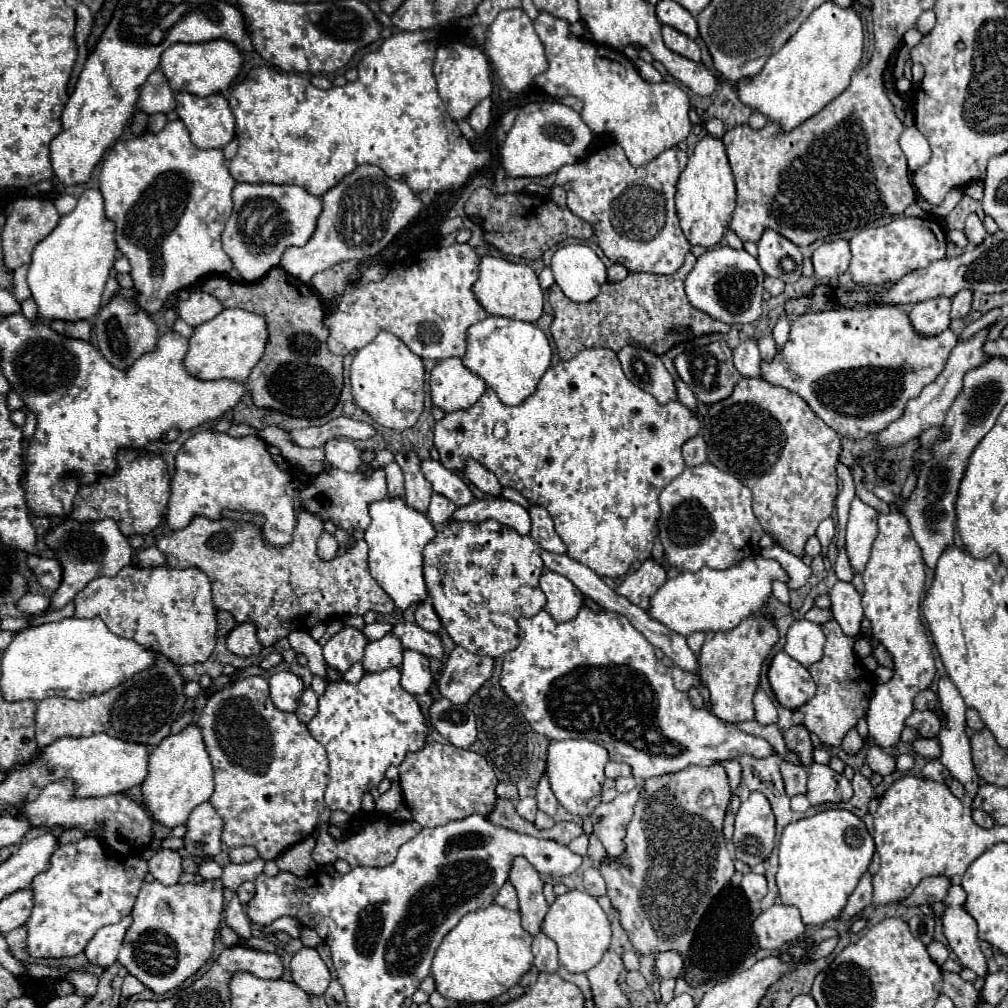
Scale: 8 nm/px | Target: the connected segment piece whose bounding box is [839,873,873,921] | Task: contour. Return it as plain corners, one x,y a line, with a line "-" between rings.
865,873
859,881
859,885
855,887
855,891
851,893
843,913
841,913
841,921
849,921
853,919
857,913
861,913
865,907
871,905
871,895
873,895
873,887
871,887
871,875

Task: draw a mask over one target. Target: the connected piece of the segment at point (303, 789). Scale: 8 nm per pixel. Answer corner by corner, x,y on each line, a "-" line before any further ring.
245,677
245,679
237,679
235,683
231,683
229,687
225,687
225,691
219,691
217,695
213,695
205,709
201,711
199,719
197,719
197,727
201,729
201,735
203,735
203,741
207,743
207,753
211,757
211,763
213,763
213,769
215,769
215,791
209,799
209,803
215,807
215,811
219,813
219,817
223,819
223,843
227,847
239,847
239,845
251,845
259,851
261,859
269,861
269,859
275,859
279,857
287,847
303,841
305,837
309,837
315,827
319,825
319,815
325,811
325,801
323,801
323,793
325,793
325,787
327,787
327,779
329,779
329,761
327,761
327,753
325,753
325,747
315,741
311,737
311,733
307,731
307,725
301,723
297,719
295,713
283,713
279,711
271,697
269,697
269,683
263,679
263,677

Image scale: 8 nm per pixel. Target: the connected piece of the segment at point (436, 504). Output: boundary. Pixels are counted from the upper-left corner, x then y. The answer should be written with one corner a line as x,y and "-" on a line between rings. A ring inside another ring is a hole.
433,493
431,497
431,503
429,503
429,509
427,509
427,517
431,519
433,525
441,525
445,521
451,519
451,515
455,513
455,503
451,503
447,497
439,495
439,493

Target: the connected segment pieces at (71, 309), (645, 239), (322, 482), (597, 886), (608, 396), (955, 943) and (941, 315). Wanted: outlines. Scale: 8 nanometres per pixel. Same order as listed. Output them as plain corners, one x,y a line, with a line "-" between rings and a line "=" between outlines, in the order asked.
85,189
77,199
77,207
63,215
57,227
33,249
27,283
39,307
39,317
81,321
97,315
105,281
113,269
117,253
115,223
105,215
103,195
99,189
=
609,145
579,163
561,167
557,179
571,183
567,207
597,231
599,247
613,263
621,263
629,271
669,275
683,265
683,259
691,249
675,213
677,179
685,165
687,153
677,147
663,151
647,165
633,167
619,145
=
201,429
193,437
189,437
179,453
175,455
175,475
171,479
171,497
169,497
169,509
167,509
167,525
169,529
183,529
187,527
193,517
209,517
209,519
219,519
223,509
233,509
233,511
247,511
247,513
257,513
265,517
263,525
263,539
275,547
285,547
291,543
293,529
297,525
297,513
301,509
317,515
321,521
333,521
339,529
351,531
351,529
367,529
371,519
367,513
367,505
385,499
387,497
387,485
385,485
385,471
375,469
369,477
365,477
365,471
369,469
367,465
375,459
375,451
365,449
361,453
361,467
355,473
341,471
327,461
323,461
323,471
317,475
307,477
301,481
297,477
297,471
301,471
299,465
291,465
289,471
283,471
277,467
273,461
271,453
267,451
267,443
259,439
257,435
247,435
247,437
231,437
227,433
217,433
211,429
=
587,869
585,871
585,891
593,897
601,897
601,895
607,893
605,881
603,881
603,877
597,869
=
583,349
579,351
573,359
569,361
561,361
555,367
549,367
545,373
545,381
539,381
539,385
535,387
535,393
529,395
521,405
509,407
503,405
499,401
499,397
495,395
493,389
487,389
481,399
471,405
469,409
461,409
461,411
453,411
447,413
437,425
435,425
435,447
441,455
441,463
451,469
451,471
461,471
463,463
467,457
477,459
481,465
485,465
489,471
493,471
499,479
499,483
503,487
513,487
517,489
529,503
541,503
549,515
555,521
557,533
561,535
561,539
567,545
567,555
583,565
587,565
589,569
593,569
599,577
621,577
629,571
633,561
645,561
651,557
651,547
653,547
653,539
657,537
657,515
661,515
659,511
659,503
657,503
657,495
659,495
659,487
669,485
677,475
681,475
681,471
685,469
683,457
681,457
681,445
691,439
693,435
697,435
701,427
701,419
695,417
687,407
683,407
679,401
677,403
667,403
665,407
661,407
649,393
641,391
639,387
635,387
623,373
621,363
617,359
617,353
611,349
=
951,883
947,897
943,899
945,911
943,911
943,935
949,941
949,947
959,957
961,965
967,969
973,969
977,973
977,981
973,983
977,991
983,987
983,979
987,975
987,961
979,949
979,937
977,937
977,923
965,909
965,891
959,883
=
937,297
937,299
915,303
909,311
911,327
921,337
939,335
949,327
949,321
951,321
949,309
951,309
951,299
947,297

